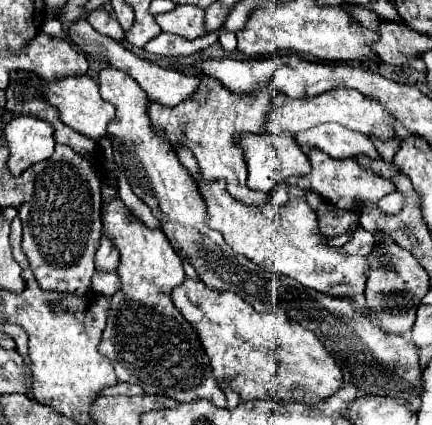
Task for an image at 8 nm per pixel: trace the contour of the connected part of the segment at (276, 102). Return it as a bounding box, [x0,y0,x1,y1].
[266,89,396,139]

